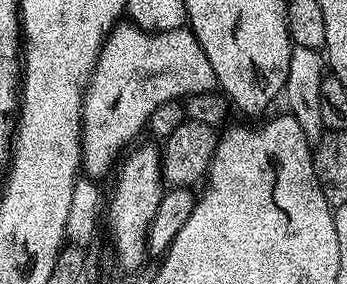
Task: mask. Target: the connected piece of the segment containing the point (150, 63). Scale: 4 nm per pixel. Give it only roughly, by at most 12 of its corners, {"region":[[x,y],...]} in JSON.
{"region":[[190,29],[108,32],[84,87],[80,167],[100,179],[154,107],[213,92]]}

